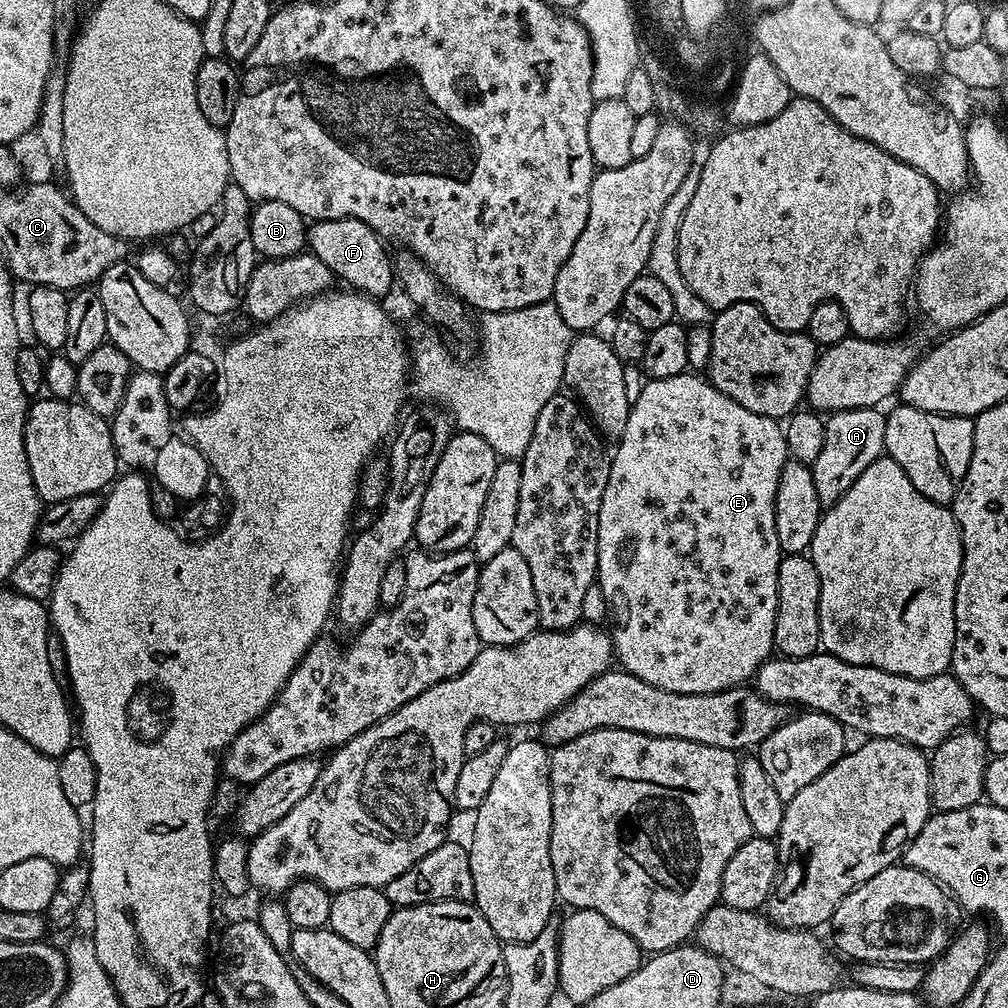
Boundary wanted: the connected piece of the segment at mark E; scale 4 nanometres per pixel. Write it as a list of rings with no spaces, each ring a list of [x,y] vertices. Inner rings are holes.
[[[687,371],[681,376],[645,383],[638,400],[630,404],[626,430],[622,430],[622,438],[615,448],[610,456],[610,478],[598,514],[596,584],[608,604],[612,651],[618,664],[620,660],[619,667],[634,674],[634,678],[642,678],[642,682],[650,682],[650,686],[658,686],[658,690],[674,690],[674,694],[714,694],[747,685],[776,647],[774,622],[778,614],[778,566],[782,553],[778,546],[778,526],[774,526],[774,506],[778,478],[790,459],[783,427],[771,416],[754,414],[754,410],[738,406],[734,398],[722,394],[703,375]]]

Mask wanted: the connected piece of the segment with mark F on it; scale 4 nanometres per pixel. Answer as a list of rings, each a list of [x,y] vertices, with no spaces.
[[[334,218],[333,220],[314,220],[306,228],[306,244],[310,251],[318,257],[325,266],[330,266],[333,277],[337,281],[345,280],[347,287],[353,292],[359,292],[373,298],[384,298],[384,295],[394,288],[394,260],[386,249],[385,241],[366,222],[358,222],[358,218]]]

